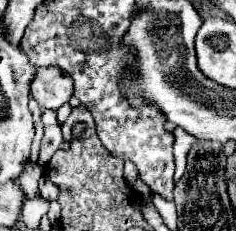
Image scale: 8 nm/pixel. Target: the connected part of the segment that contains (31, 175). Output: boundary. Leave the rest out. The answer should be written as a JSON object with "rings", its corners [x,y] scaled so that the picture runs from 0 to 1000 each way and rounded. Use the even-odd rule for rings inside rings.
{"rings":[[[110,693],[93,719],[93,745],[76,762],[76,797],[93,805],[93,823],[110,831],[119,857],[144,857],[144,840],[161,831],[169,762],[178,762],[178,719],[153,719],[136,693]]]}

